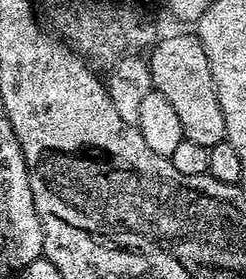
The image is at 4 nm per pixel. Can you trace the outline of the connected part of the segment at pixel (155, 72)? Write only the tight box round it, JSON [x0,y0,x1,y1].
[148,34,226,147]

